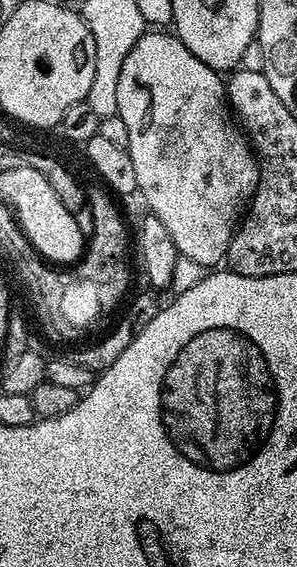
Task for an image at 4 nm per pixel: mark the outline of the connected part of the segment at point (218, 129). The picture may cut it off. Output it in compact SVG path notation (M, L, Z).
M150 29L146 34L132 45L128 57L124 57L124 65L120 69L120 82L116 88L116 105L118 106L117 118L122 119L122 127L126 130L125 146L132 157L132 166L136 168L137 194L142 195L142 199L147 203L149 214L155 215L160 219L161 224L168 229L168 234L175 242L179 256L183 259L196 261L202 268L210 269L217 263L221 264L225 260L230 242L237 231L240 220L244 212L249 208L250 201L253 199L258 188L258 161L254 158L253 150L243 132L236 126L235 116L232 114L232 108L228 102L226 93L226 83L219 72L214 71L200 57L196 57L192 52L178 40L177 35L167 33L162 29Z

